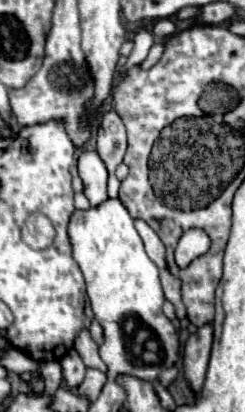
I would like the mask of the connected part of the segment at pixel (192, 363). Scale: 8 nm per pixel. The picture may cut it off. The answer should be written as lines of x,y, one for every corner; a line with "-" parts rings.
212,323
202,325
194,335
184,345
184,373
190,383
190,387
198,393
204,385
208,361
210,361
210,351
212,351

